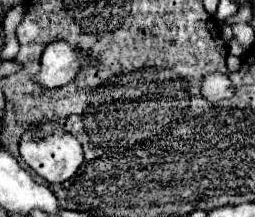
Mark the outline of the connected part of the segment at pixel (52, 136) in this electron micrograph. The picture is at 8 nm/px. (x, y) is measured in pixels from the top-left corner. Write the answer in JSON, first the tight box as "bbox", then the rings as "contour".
{"bbox":[21,124,83,184],"contour":[[[45,124],[45,128],[41,128],[39,132],[33,130],[33,132],[27,132],[23,136],[23,140],[21,140],[21,158],[41,178],[55,184],[55,182],[69,180],[77,172],[77,168],[83,164],[83,150],[81,150],[81,144],[71,134],[67,134],[61,128],[55,128],[53,124]]]}

